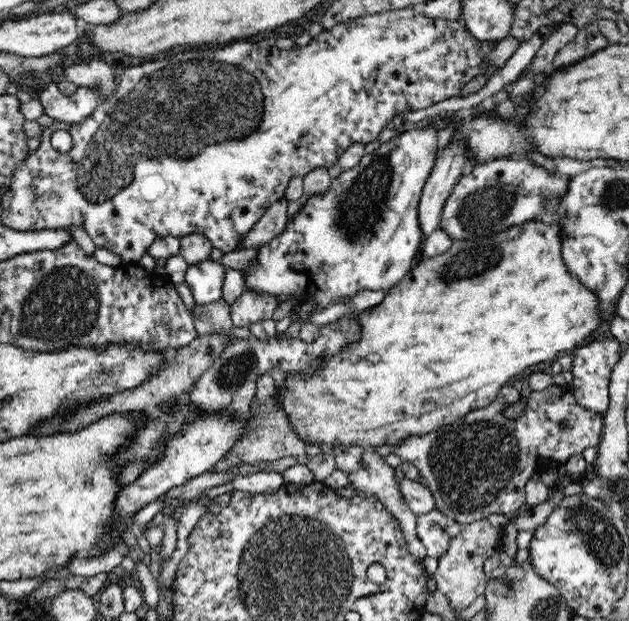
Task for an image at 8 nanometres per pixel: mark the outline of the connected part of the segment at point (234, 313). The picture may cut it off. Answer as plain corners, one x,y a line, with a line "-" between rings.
244,290
230,305
230,317
235,327
249,328
251,323
270,319
278,306
278,297
272,294
258,294
254,290

